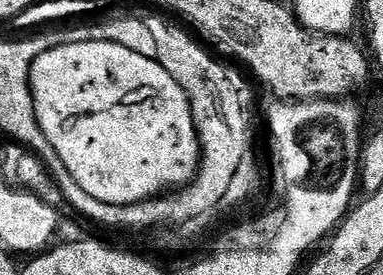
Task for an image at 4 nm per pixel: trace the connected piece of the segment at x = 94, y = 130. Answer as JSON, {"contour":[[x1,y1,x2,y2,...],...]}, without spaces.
{"contour":[[68,42,56,44,49,52,37,56,37,60,31,69,31,92,33,104,35,105,35,118,39,122,41,132,47,137,47,142,57,150,62,163,69,170,69,175,88,193,93,200,101,200,105,204,114,206,137,206,154,199,165,192,183,188,195,177,200,166,200,144,198,134,195,131,194,118,191,115,192,101,187,98,181,84,173,80,164,63,154,57,146,58,130,51,121,44,111,42]]}

